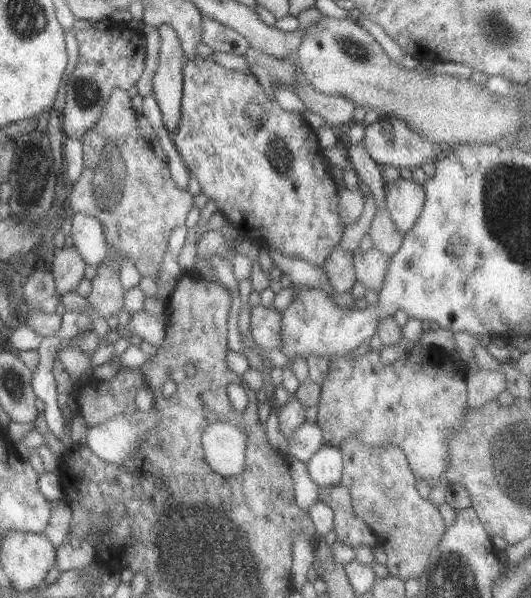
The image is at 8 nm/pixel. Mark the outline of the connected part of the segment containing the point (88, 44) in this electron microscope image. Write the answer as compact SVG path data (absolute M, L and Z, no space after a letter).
M114 22L105 30L91 27L74 32L78 62L65 83L64 108L61 111L61 128L66 138L80 138L94 127L114 87L126 92L135 86L144 68L146 55L142 31L131 28L125 22Z

